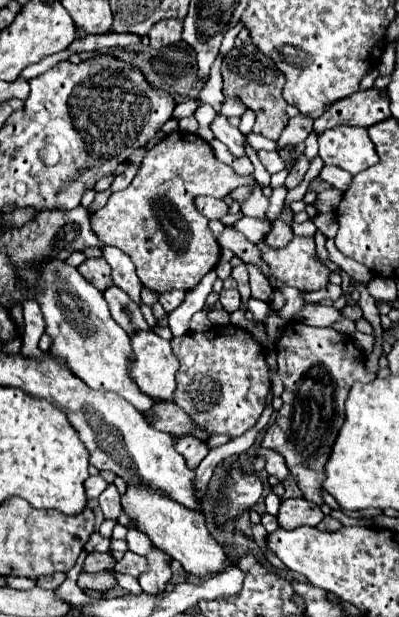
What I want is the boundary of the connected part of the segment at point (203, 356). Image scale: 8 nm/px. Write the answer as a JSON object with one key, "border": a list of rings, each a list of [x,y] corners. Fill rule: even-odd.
{"border":[[[212,326],[206,332],[188,332],[172,338],[172,352],[180,362],[174,402],[212,434],[244,434],[260,418],[270,388],[264,346],[236,326]]]}

